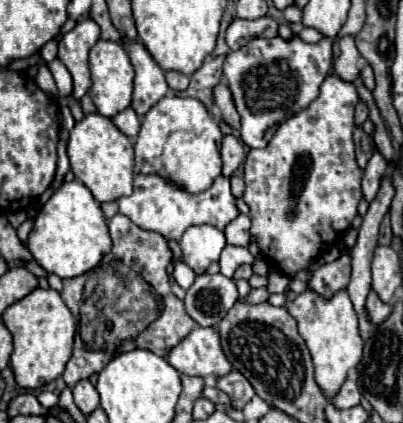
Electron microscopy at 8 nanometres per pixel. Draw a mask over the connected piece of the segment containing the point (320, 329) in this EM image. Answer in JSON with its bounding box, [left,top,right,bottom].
[286,290,364,398]

